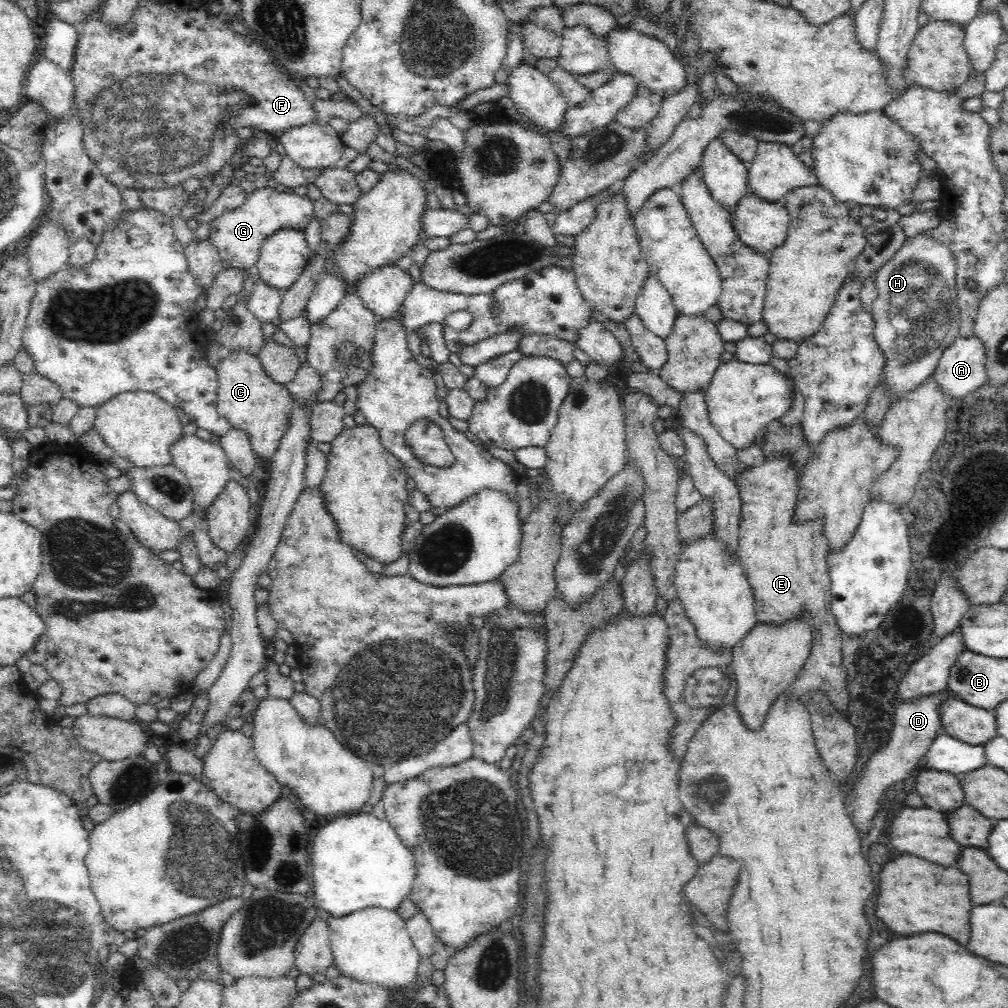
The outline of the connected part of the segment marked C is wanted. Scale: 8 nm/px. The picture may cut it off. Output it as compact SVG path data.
M238 352L230 353L216 370L219 379L217 410L228 420L231 428L246 432L255 456L262 464L269 466L278 450L282 436L288 432L295 403L287 387L270 379L260 365L256 355Z

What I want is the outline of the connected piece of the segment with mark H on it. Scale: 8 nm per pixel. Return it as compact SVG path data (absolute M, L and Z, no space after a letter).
M924 231L916 233L912 236L907 236L904 242L899 246L899 249L894 253L890 260L887 260L873 276L873 283L876 290L876 295L873 299L871 313L873 316L872 336L876 340L876 347L880 348L880 353L884 354L884 370L879 378L879 384L885 386L886 395L890 405L896 403L900 399L904 399L910 391L916 390L922 382L930 379L933 372L939 364L942 354L954 343L956 338L959 338L960 319L959 308L957 305L957 286L956 286L956 253L952 253L952 249L948 249L948 245L936 240L932 236L932 231Z

